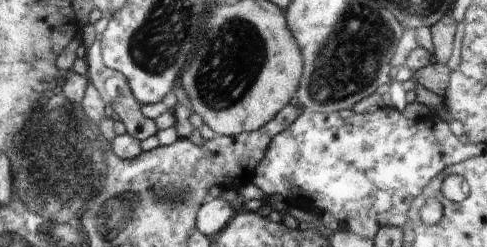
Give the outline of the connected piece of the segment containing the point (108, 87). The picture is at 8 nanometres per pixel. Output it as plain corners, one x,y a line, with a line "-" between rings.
95,39
93,44
87,48
85,61
88,65
88,73
86,75
88,80
93,84
93,86
95,86
95,88
97,88
97,92
101,94
101,98
103,98
105,105
109,104
109,106
113,108
114,113
117,114
123,124
125,124
126,132
139,141
155,135
158,129
154,120
143,116
141,105
137,100
135,100
125,76
123,76
121,72
105,66
105,63
102,60
101,44
99,39

